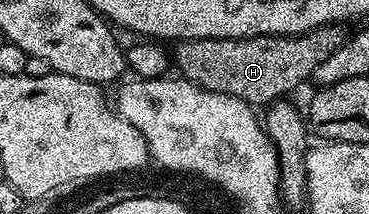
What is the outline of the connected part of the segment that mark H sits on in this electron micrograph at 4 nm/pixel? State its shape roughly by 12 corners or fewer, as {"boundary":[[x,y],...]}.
{"boundary":[[295,37],[178,41],[176,72],[265,107],[312,78],[347,39]]}

